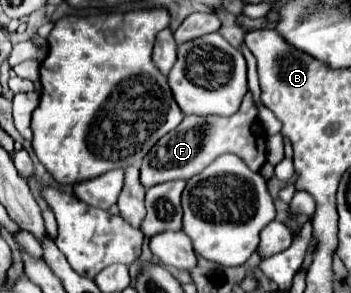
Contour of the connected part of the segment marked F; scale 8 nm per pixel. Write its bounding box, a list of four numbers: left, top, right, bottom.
[139,93,267,187]

